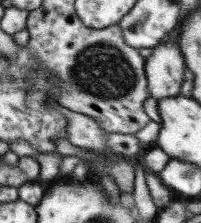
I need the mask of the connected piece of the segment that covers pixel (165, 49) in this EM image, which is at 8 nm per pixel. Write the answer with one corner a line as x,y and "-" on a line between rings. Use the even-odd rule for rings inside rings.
161,42
145,60
149,94
159,101
177,96
183,84
185,62
179,48
178,42

